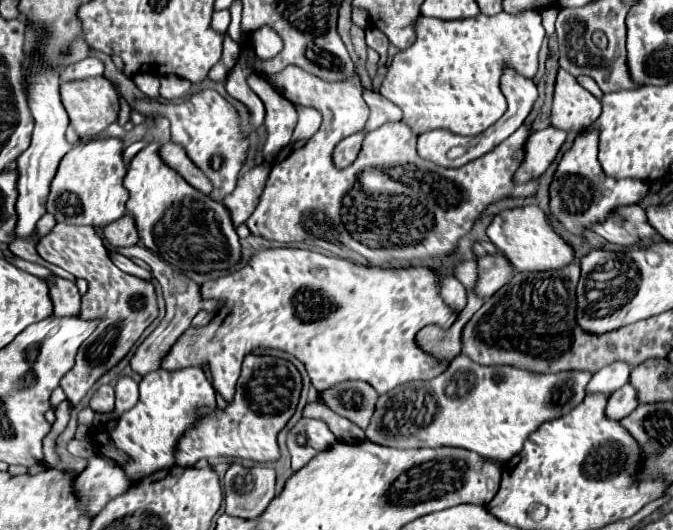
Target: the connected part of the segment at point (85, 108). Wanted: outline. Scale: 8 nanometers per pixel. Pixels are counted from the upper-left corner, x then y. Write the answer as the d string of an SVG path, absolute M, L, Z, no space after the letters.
M86 78L86 80L76 80L76 82L64 82L60 86L62 102L64 108L70 116L70 124L78 132L78 136L94 136L100 134L104 128L108 128L112 122L116 122L118 112L120 112L120 94L114 88L114 84L104 78Z

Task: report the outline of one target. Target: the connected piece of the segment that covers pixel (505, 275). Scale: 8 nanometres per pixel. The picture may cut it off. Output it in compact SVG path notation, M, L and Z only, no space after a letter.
M498 250L494 256L486 254L478 258L478 284L476 284L476 292L480 296L492 296L496 294L512 276L512 266L508 262L508 258L504 258L504 254Z

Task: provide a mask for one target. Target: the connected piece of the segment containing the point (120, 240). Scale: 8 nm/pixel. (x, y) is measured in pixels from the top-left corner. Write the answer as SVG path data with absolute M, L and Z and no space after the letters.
M124 214L116 222L108 224L104 228L104 236L112 246L134 246L138 244L138 232L136 232L136 222L132 222L130 214Z

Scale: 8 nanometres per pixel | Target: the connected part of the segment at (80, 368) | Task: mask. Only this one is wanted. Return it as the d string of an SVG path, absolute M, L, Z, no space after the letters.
M56 224L52 232L38 242L36 252L46 262L60 266L88 282L88 294L82 300L80 318L98 320L98 326L84 340L84 346L80 346L74 368L60 380L60 386L66 392L70 404L78 406L78 402L100 380L100 376L112 370L140 340L144 330L158 318L156 292L152 282L124 274L112 264L106 246L100 242L100 236L92 226Z

